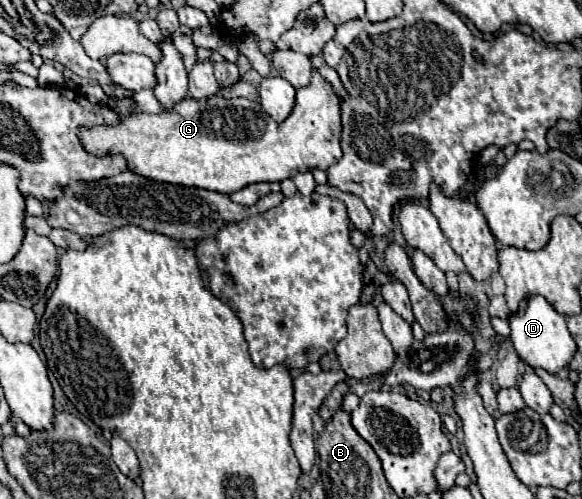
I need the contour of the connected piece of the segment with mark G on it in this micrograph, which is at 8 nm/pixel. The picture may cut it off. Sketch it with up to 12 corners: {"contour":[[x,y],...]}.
{"contour":[[313,71],[275,123],[257,101],[187,97],[81,127],[137,175],[231,195],[341,159]]}

